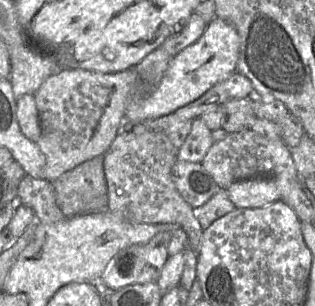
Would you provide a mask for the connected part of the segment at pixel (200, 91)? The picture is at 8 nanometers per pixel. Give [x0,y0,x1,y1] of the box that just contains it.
[124,16,240,125]

